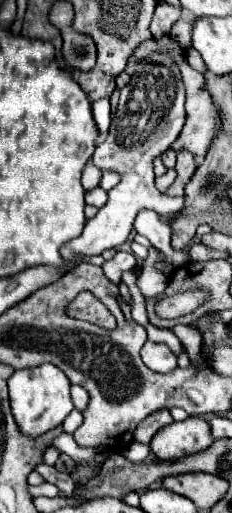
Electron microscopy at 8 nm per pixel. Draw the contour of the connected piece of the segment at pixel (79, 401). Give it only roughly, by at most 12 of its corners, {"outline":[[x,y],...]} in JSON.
{"outline":[[72,384],[72,404],[84,410],[88,404],[88,392],[82,386]]}

